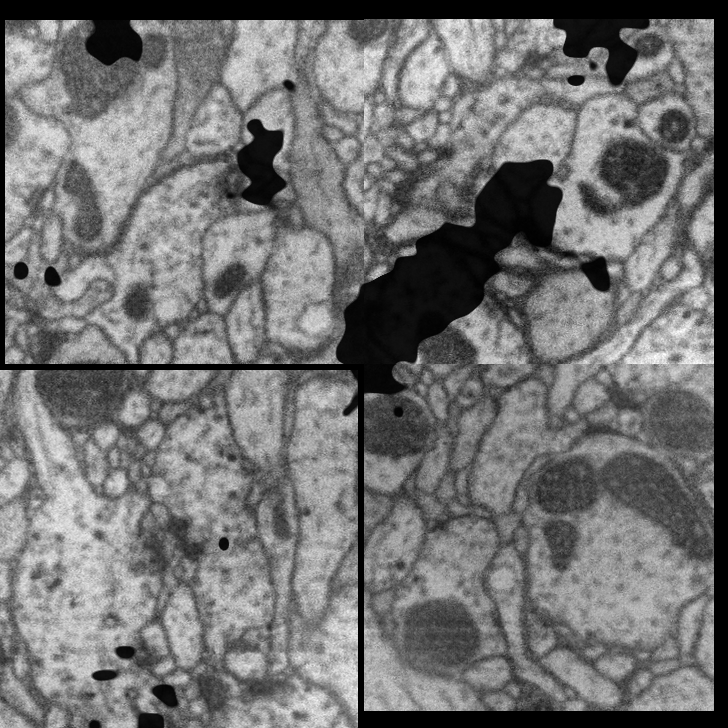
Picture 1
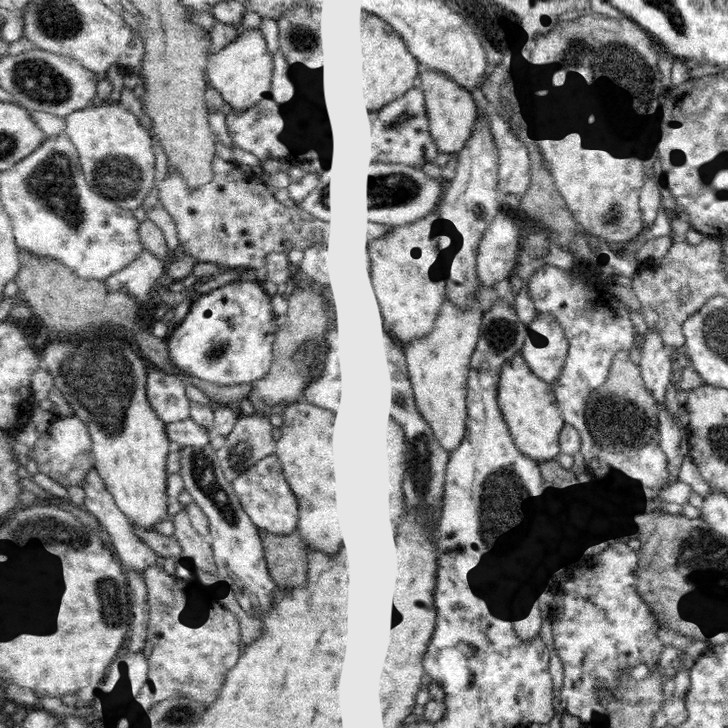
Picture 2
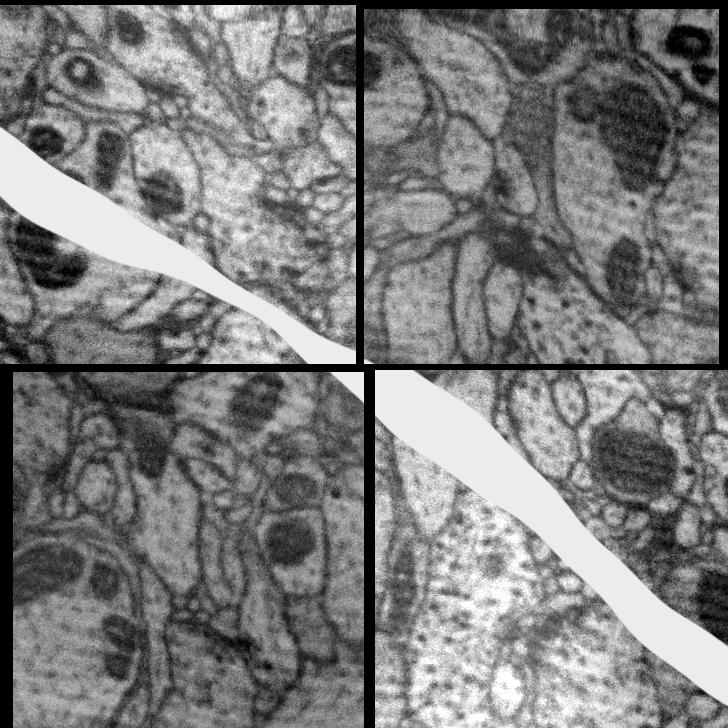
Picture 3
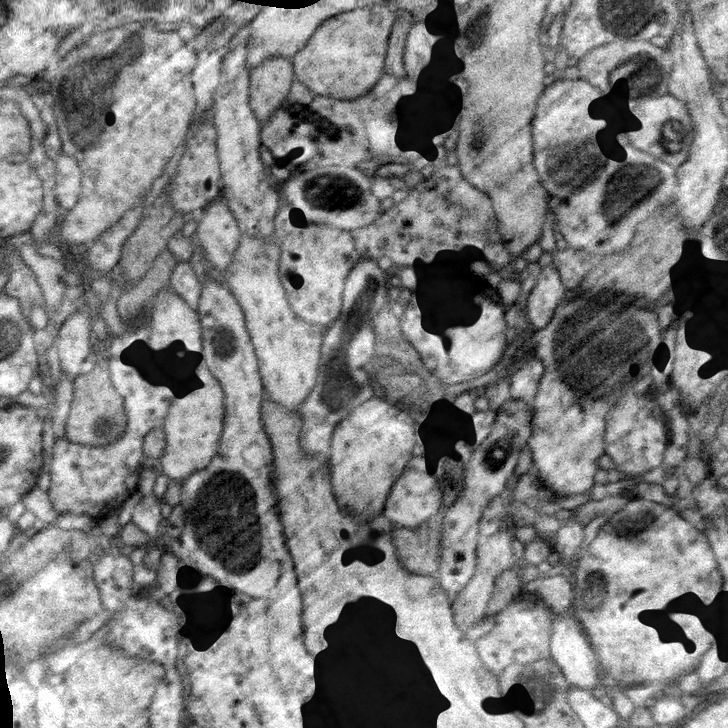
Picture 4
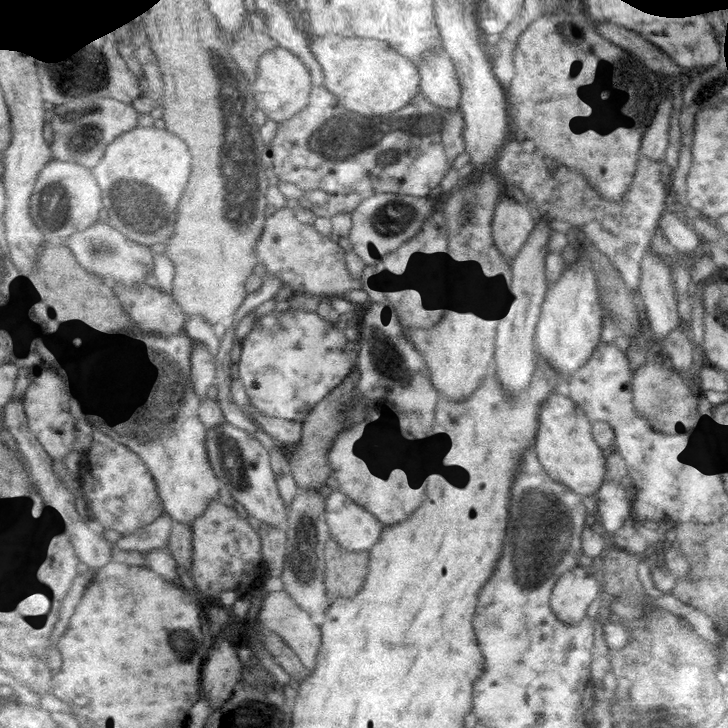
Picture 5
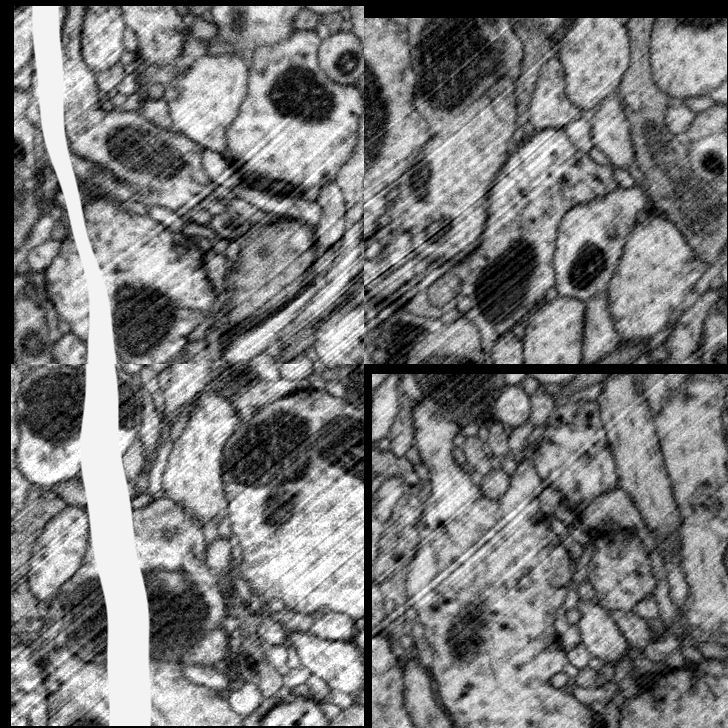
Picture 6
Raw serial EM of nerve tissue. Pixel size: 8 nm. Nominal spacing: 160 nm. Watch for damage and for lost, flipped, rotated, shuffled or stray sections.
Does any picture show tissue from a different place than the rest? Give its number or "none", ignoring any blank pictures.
none

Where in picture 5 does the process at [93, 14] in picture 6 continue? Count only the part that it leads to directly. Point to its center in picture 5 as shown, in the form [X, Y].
[285, 84]

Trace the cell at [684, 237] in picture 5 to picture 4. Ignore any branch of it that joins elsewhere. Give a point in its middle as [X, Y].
[122, 102]

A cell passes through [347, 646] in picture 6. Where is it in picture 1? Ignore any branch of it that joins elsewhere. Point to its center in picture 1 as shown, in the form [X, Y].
[567, 666]

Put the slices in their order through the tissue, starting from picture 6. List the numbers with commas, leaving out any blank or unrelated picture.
6, 1, 3, 2, 4, 5

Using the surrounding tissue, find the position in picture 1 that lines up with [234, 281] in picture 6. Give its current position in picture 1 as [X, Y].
[531, 339]

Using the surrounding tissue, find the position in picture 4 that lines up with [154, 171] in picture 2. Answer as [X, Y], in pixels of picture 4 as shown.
[531, 165]

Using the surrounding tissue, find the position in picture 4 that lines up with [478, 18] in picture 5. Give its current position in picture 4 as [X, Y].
[224, 5]

